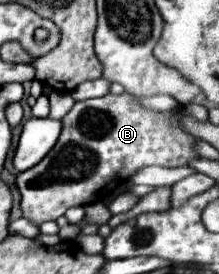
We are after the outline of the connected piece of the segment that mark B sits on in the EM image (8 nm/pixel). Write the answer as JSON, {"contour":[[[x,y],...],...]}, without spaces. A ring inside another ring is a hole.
{"contour":[[[129,93],[77,101],[61,125],[61,135],[45,159],[17,175],[21,213],[35,225],[59,219],[69,207],[107,201],[141,167],[185,167],[197,157],[191,135],[165,119],[163,113],[139,107]]]}

